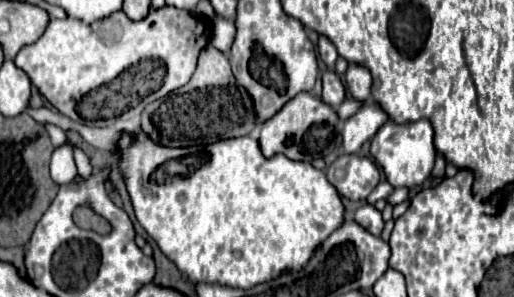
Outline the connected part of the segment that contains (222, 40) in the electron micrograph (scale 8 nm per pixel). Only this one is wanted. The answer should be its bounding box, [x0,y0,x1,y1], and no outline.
[209,16,235,54]

